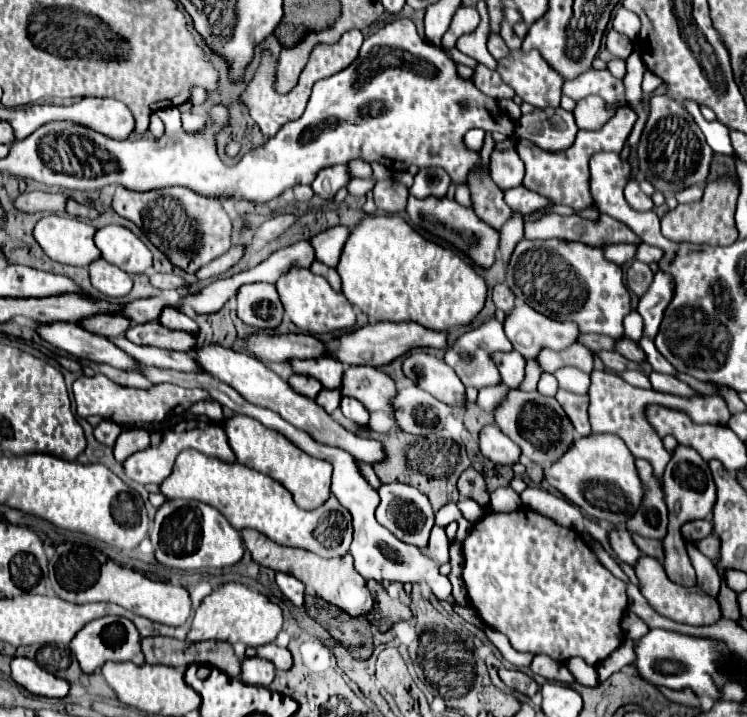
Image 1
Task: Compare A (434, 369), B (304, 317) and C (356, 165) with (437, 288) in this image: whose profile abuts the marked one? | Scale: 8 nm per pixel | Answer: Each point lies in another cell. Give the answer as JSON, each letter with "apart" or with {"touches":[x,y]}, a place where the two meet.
{"A":"apart","B":{"touches":[347,300]},"C":"apart"}

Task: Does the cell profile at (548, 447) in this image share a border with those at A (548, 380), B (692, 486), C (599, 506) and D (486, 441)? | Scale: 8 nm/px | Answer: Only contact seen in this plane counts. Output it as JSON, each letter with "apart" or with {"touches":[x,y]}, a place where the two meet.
{"A":{"touches":[545,394]},"B":"apart","C":{"touches":[564,453]},"D":{"touches":[507,435]}}

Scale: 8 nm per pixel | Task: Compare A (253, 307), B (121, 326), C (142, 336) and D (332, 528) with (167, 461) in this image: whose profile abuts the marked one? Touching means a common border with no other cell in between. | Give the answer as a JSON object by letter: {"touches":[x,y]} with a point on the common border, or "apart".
{"A":"apart","B":"apart","C":"apart","D":{"touches":[197,451]}}

